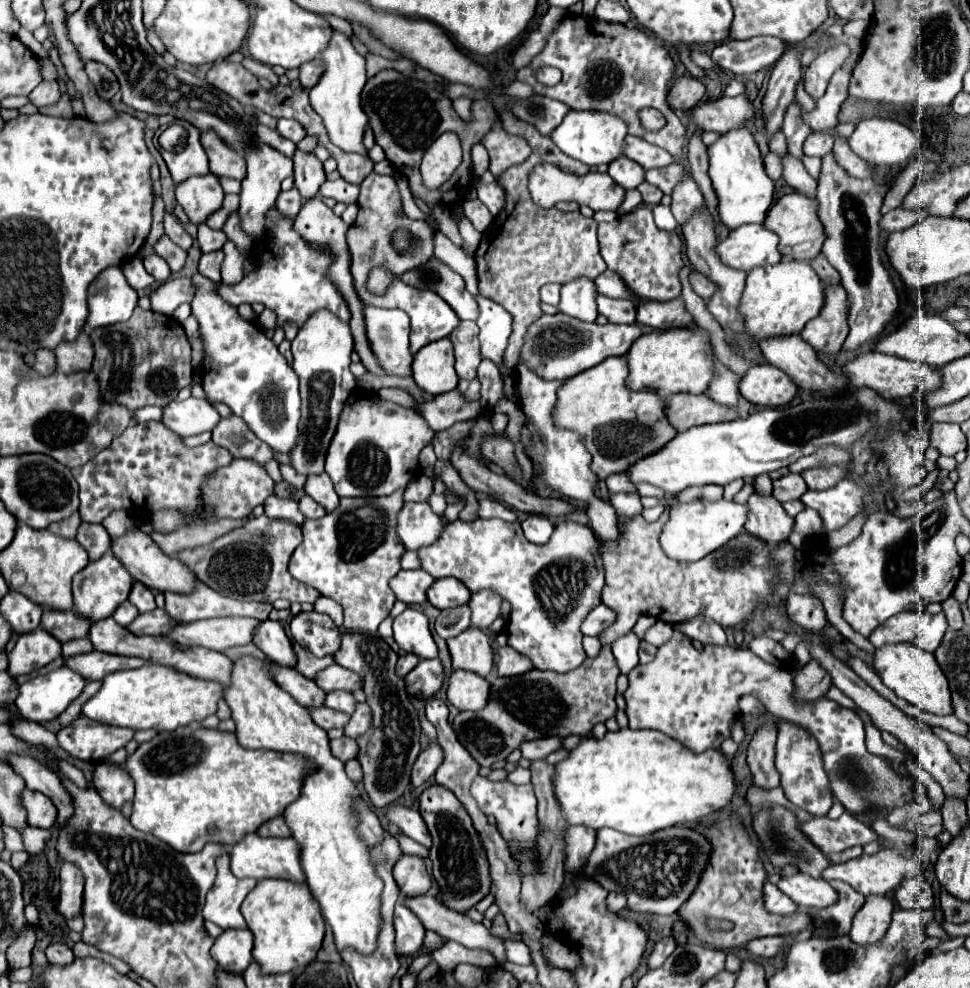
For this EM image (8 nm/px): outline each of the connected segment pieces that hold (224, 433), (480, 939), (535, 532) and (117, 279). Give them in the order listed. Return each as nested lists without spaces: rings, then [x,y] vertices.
[[[235,416],[219,420],[219,424],[213,428],[213,442],[229,450],[235,458],[251,458],[261,466],[273,458],[271,448],[265,442],[257,440],[247,424]]]
[[[421,894],[415,898],[403,900],[409,910],[413,910],[427,930],[437,932],[447,940],[455,940],[467,948],[485,948],[489,950],[499,964],[505,962],[503,940],[493,940],[489,930],[483,924],[471,922],[465,914],[449,912],[437,898],[431,894]]]
[[[529,516],[527,520],[521,522],[523,526],[523,532],[525,532],[525,538],[533,544],[545,544],[549,538],[551,538],[551,532],[553,532],[553,524],[543,518],[543,516]]]
[[[109,266],[89,286],[87,326],[99,328],[127,322],[137,306],[137,292],[129,286],[119,266]]]

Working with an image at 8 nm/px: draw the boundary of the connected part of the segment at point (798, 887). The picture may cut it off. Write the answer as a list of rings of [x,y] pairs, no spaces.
[[[803,872],[781,878],[777,886],[799,908],[825,908],[837,900],[837,892],[831,888],[831,884]]]

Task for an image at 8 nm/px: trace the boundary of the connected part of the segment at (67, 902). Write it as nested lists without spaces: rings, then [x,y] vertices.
[[[73,864],[61,866],[61,900],[59,914],[69,920],[75,916],[83,916],[83,876],[73,868]]]

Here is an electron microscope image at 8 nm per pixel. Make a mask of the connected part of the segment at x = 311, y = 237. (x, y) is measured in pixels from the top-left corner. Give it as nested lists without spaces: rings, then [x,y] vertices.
[[[313,198],[309,200],[309,204],[303,204],[295,224],[293,224],[295,232],[317,252],[327,252],[331,256],[331,264],[325,272],[325,276],[333,282],[333,286],[339,290],[339,294],[347,300],[349,304],[349,310],[351,310],[351,320],[349,320],[349,326],[351,326],[351,334],[353,334],[353,340],[355,340],[355,352],[361,356],[361,362],[363,366],[375,374],[375,376],[387,376],[387,372],[381,368],[379,364],[379,358],[375,356],[375,352],[371,350],[371,344],[369,344],[369,338],[367,338],[367,332],[365,332],[365,316],[363,316],[363,310],[365,310],[365,304],[363,300],[359,298],[357,290],[355,290],[355,282],[353,282],[353,276],[351,276],[351,254],[349,254],[349,246],[347,246],[347,226],[343,224],[343,220],[339,216],[333,214],[331,208],[327,208],[321,198]]]

